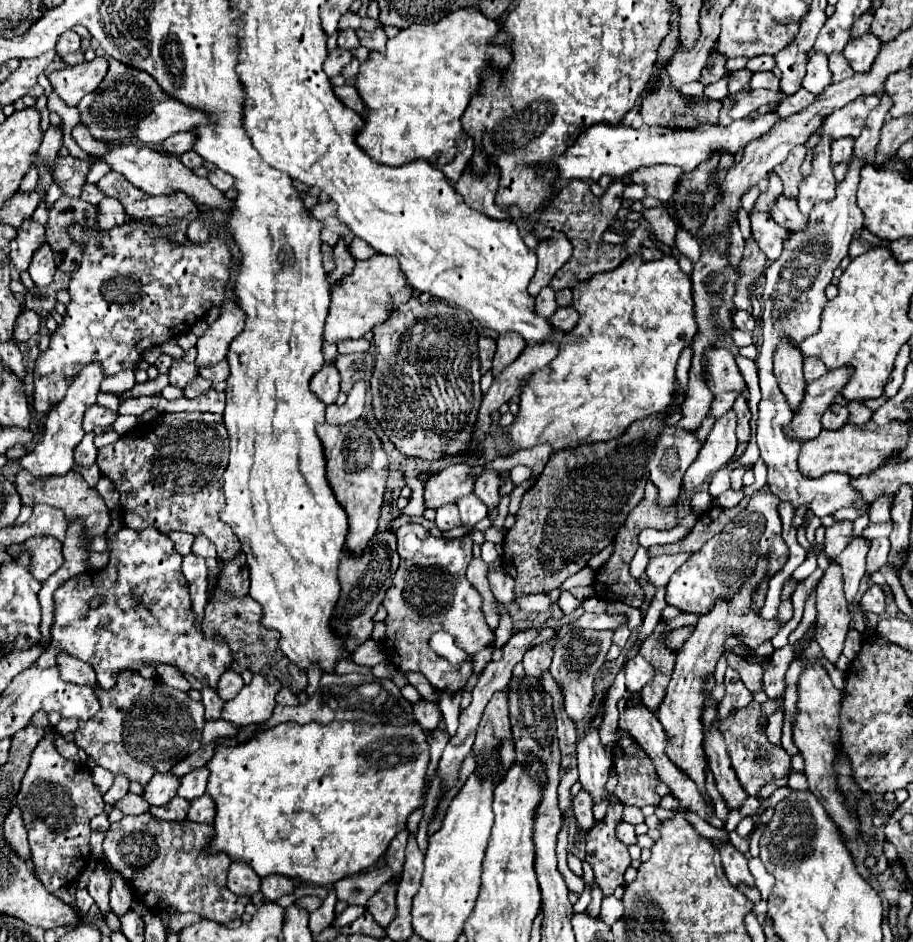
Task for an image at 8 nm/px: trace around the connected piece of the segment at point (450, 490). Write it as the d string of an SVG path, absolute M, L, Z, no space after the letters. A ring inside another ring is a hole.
M457 462L449 464L445 470L435 474L425 484L425 504L427 508L439 508L443 504L455 502L461 496L473 494L475 478L471 476L471 464L469 462Z

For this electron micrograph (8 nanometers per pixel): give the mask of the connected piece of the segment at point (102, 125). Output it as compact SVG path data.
M109 58L109 72L103 78L103 82L99 84L99 88L93 90L91 94L87 94L77 104L79 122L87 124L91 136L97 140L125 142L127 138L133 138L135 126L139 124L139 120L143 120L143 116L147 116L151 112L151 106L157 102L165 102L169 98L171 96L165 94L165 90L161 90L161 86L157 84L157 80L153 76Z

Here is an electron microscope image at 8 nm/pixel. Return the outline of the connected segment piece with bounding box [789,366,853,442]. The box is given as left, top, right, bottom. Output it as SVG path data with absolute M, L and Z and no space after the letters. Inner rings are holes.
M841 366L829 370L817 382L807 384L805 402L801 402L797 414L793 416L793 430L789 434L797 434L803 442L815 438L821 432L821 416L829 406L835 404L835 398L841 394L845 384L853 376L853 366Z

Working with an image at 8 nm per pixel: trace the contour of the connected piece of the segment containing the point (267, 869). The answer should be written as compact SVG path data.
M283 722L275 728L263 730L255 734L249 742L239 742L237 746L225 746L219 744L215 748L215 754L211 762L207 764L209 768L209 784L207 784L207 794L213 798L217 806L215 814L215 836L211 838L207 852L209 854L227 854L233 862L245 862L249 864L259 878L267 878L271 874L281 874L287 878L297 878L303 884L309 886L331 886L343 876L359 874L373 866L387 850L389 842L395 838L399 830L405 828L407 816L419 806L419 798L423 794L425 786L425 770L429 764L429 746L427 746L427 734L421 730L419 724L413 726L365 726L365 722L331 722L329 726L321 724L297 724L297 722Z

